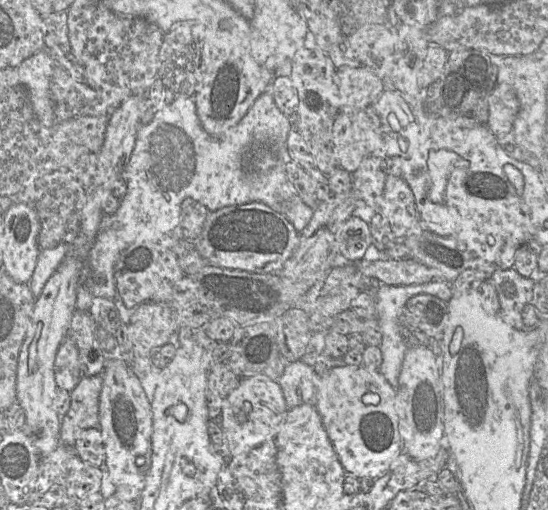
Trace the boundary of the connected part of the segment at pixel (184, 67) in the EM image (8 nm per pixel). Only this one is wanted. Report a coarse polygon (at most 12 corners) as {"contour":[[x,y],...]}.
{"contour":[[205,26],[164,35],[158,78],[176,95],[197,91]]}

